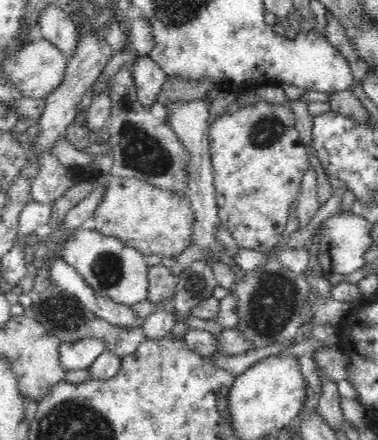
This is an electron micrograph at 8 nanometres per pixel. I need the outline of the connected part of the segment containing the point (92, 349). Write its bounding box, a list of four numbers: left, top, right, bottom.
[59,337,108,370]

